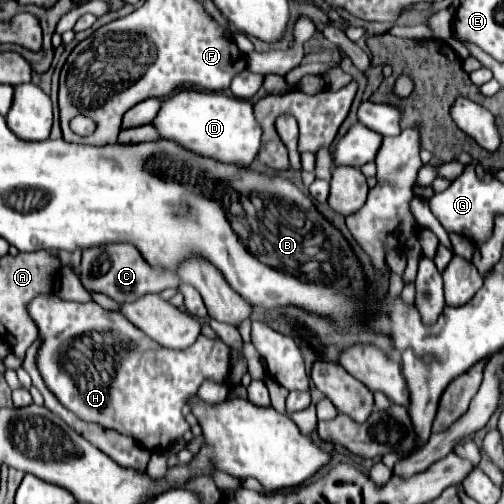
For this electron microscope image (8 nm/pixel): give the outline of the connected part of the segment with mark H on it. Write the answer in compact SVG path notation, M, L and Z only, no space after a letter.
M39 294L29 302L27 308L39 328L41 338L35 362L45 386L53 392L53 396L79 420L95 422L103 428L113 428L119 434L133 438L149 452L159 454L169 450L177 438L183 438L183 434L191 430L181 410L187 400L197 394L205 380L217 384L229 380L231 354L229 346L221 338L207 338L201 334L191 348L169 350L155 344L149 336L143 336L143 332L135 328L125 316L107 312L97 302L65 302L55 294Z

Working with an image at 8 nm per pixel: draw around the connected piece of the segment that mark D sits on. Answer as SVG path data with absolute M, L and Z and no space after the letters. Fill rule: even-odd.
M181 90L175 96L161 102L161 110L153 120L161 138L175 140L185 148L191 148L197 154L205 154L217 158L221 162L233 164L251 164L261 148L263 130L253 114L253 104L241 98L213 94L213 92L197 92L197 90Z

